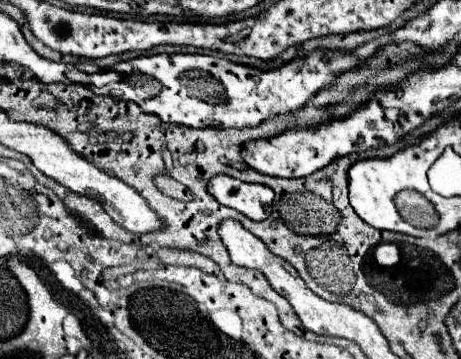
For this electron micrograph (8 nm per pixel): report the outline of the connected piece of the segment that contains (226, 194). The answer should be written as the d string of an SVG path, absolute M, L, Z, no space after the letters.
M216 175L208 181L208 193L230 209L240 211L252 221L262 221L268 217L274 201L274 191L266 185L244 183L230 175Z

